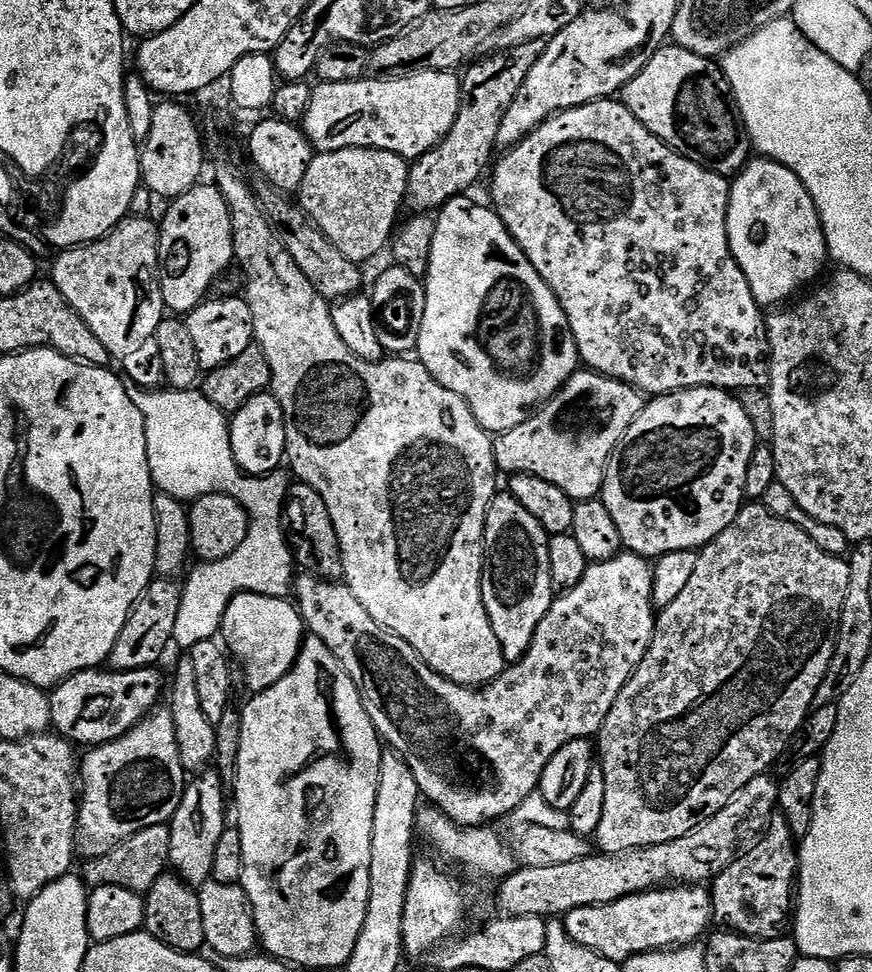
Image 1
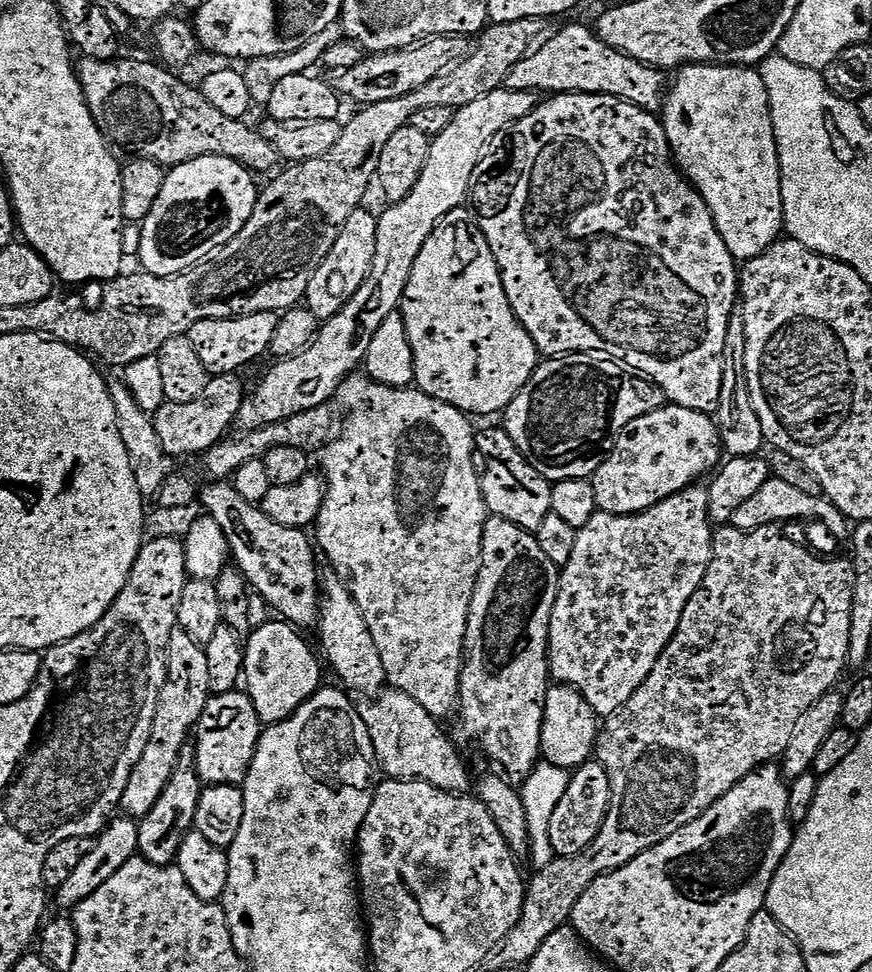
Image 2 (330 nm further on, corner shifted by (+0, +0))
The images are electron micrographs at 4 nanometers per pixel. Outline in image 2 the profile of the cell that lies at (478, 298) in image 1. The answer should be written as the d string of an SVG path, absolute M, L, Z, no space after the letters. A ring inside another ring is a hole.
M461 206L450 214L446 214L446 218L442 218L440 225L430 234L430 238L426 238L426 246L422 246L422 250L418 254L418 262L414 262L414 270L410 270L410 282L406 286L404 301L400 303L398 311L404 317L406 338L410 342L410 350L414 358L414 370L416 371L415 387L436 400L441 400L450 406L454 406L459 412L471 414L473 417L492 416L495 412L496 415L503 413L511 400L526 386L529 378L536 373L538 353L534 342L530 338L528 331L518 322L518 318L510 306L510 298L506 298L506 290L502 286L502 274L500 273L498 262L482 234L475 215L467 207Z

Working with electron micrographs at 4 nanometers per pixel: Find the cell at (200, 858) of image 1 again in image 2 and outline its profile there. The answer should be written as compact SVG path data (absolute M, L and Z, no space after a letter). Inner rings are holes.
M237 690L221 696L209 695L206 710L202 710L202 718L194 729L196 773L201 781L205 785L243 785L256 754L261 731L258 710L254 710L254 702L248 697L247 691Z

